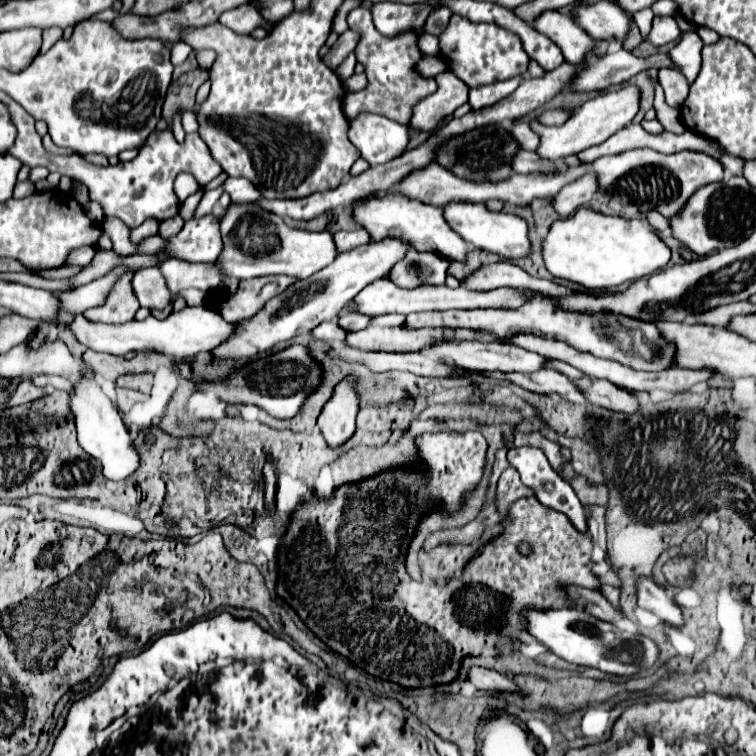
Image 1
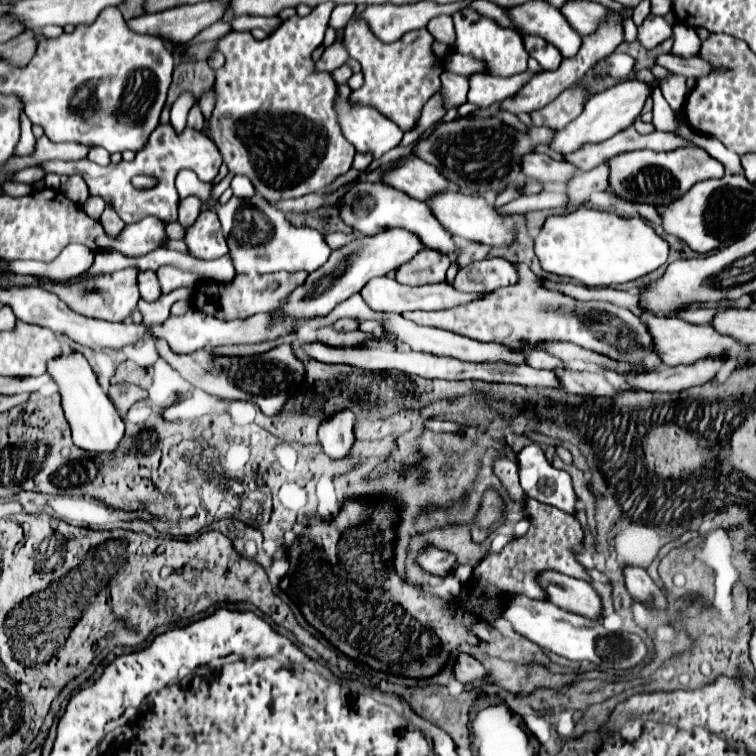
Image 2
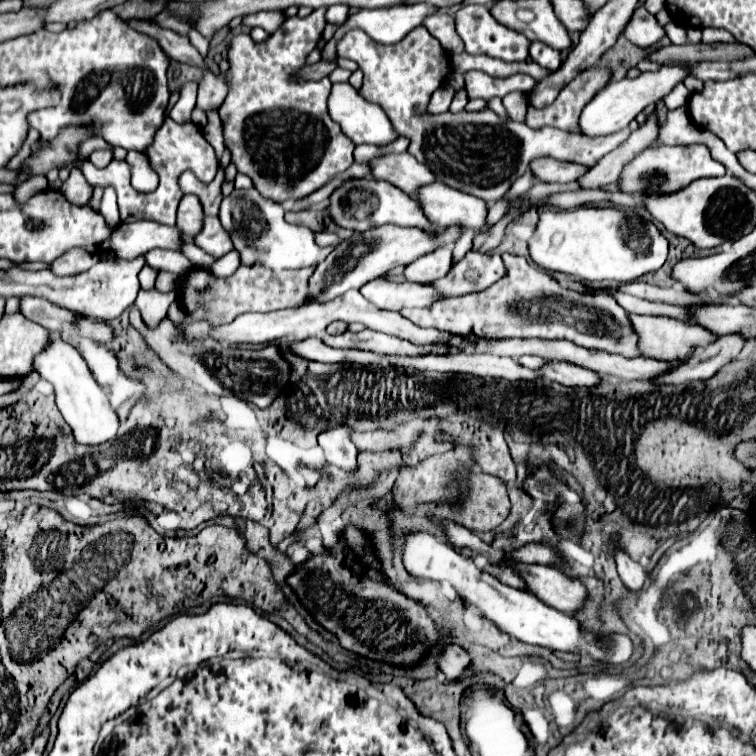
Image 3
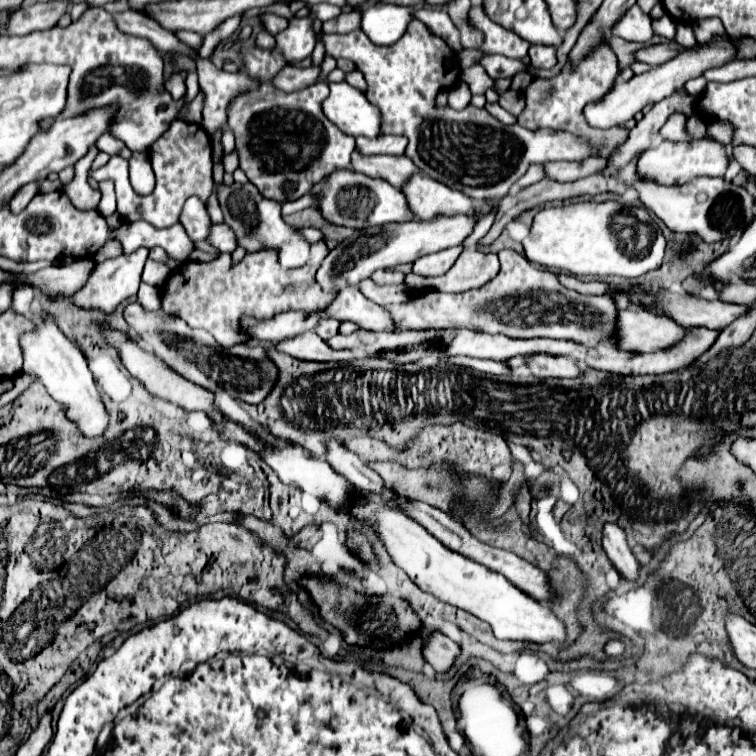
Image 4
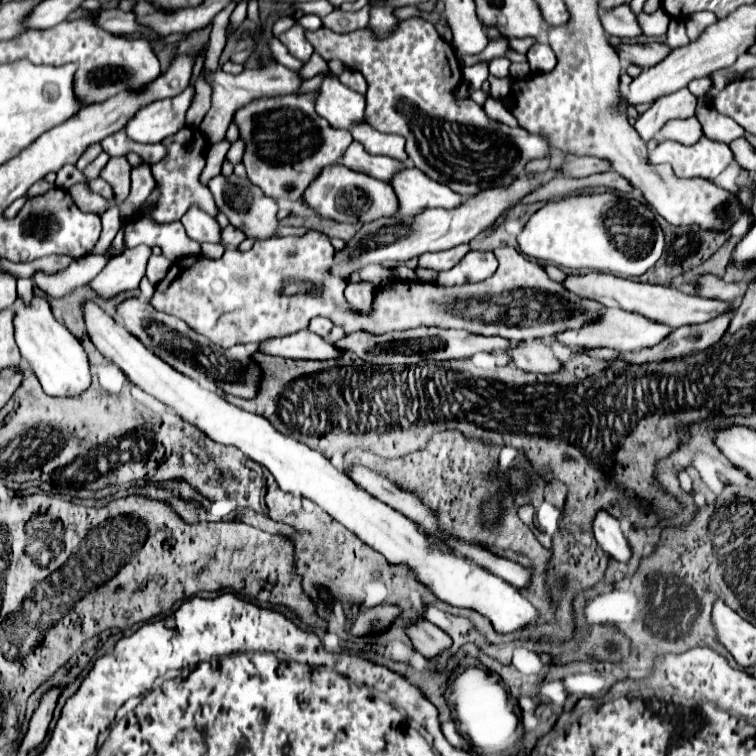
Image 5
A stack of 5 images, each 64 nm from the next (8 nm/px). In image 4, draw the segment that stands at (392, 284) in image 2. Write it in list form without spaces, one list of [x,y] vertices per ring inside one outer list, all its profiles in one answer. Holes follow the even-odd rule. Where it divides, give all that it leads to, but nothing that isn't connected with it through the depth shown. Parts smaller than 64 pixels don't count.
[[[362,280],[358,284],[358,288],[362,290],[364,296],[368,296],[370,300],[374,300],[376,304],[390,304],[390,302],[404,302],[408,300],[412,288],[406,284],[400,286],[378,286],[372,280]]]

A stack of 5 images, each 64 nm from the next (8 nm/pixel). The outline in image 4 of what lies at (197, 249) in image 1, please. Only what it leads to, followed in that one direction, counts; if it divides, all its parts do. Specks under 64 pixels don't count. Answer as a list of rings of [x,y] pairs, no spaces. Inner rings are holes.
[[[214,224],[208,242],[216,246],[220,252],[234,252],[238,246],[236,234],[232,232],[232,228],[228,228],[228,224]]]

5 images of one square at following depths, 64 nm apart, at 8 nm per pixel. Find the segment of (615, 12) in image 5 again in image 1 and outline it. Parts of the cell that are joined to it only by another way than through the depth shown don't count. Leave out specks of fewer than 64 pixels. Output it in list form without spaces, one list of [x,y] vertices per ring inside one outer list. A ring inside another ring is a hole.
[[[654,16],[652,30],[648,34],[648,42],[652,46],[662,46],[662,44],[668,44],[668,42],[674,42],[674,40],[678,40],[678,36],[680,36],[680,28],[678,28],[674,18]]]

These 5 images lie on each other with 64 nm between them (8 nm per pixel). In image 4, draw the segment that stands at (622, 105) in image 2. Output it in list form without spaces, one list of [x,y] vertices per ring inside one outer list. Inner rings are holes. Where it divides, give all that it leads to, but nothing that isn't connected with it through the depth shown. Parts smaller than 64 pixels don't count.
[[[728,34],[726,36],[712,36],[712,40],[708,40],[704,44],[696,44],[694,48],[688,48],[688,52],[680,52],[680,56],[676,56],[676,60],[668,60],[660,66],[654,66],[648,72],[634,76],[630,82],[614,84],[614,88],[604,96],[604,100],[600,100],[596,104],[588,104],[584,108],[584,116],[586,116],[588,124],[596,126],[596,128],[624,126],[646,104],[656,104],[656,102],[668,98],[676,90],[684,88],[684,84],[690,78],[698,78],[708,68],[716,68],[716,64],[726,64],[728,60],[734,60],[734,58],[736,58],[736,38],[732,38]]]

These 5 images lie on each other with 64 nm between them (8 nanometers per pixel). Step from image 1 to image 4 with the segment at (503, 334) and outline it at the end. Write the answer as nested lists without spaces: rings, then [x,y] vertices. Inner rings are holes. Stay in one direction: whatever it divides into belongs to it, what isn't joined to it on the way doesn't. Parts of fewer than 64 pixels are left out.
[[[500,250],[498,258],[500,272],[482,288],[458,294],[418,290],[420,296],[416,296],[416,300],[408,300],[408,304],[388,304],[384,308],[400,330],[468,328],[474,332],[504,334],[508,338],[562,338],[586,346],[612,340],[618,308],[608,296],[582,296],[568,290],[558,282],[556,274],[546,268],[536,268],[536,264],[514,250]]]

